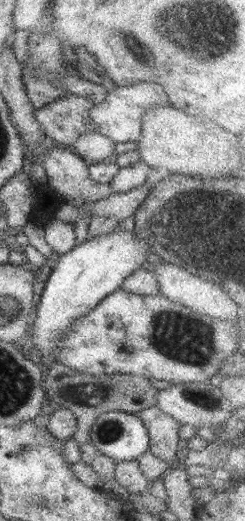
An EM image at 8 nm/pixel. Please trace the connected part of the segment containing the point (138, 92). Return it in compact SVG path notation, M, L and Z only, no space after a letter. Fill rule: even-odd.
M144 81L130 82L108 90L104 101L93 103L92 107L88 109L88 116L92 118L96 132L110 138L114 143L132 142L133 140L138 142L141 136L142 113L154 105L170 107L170 102L166 101L164 90L160 86Z

